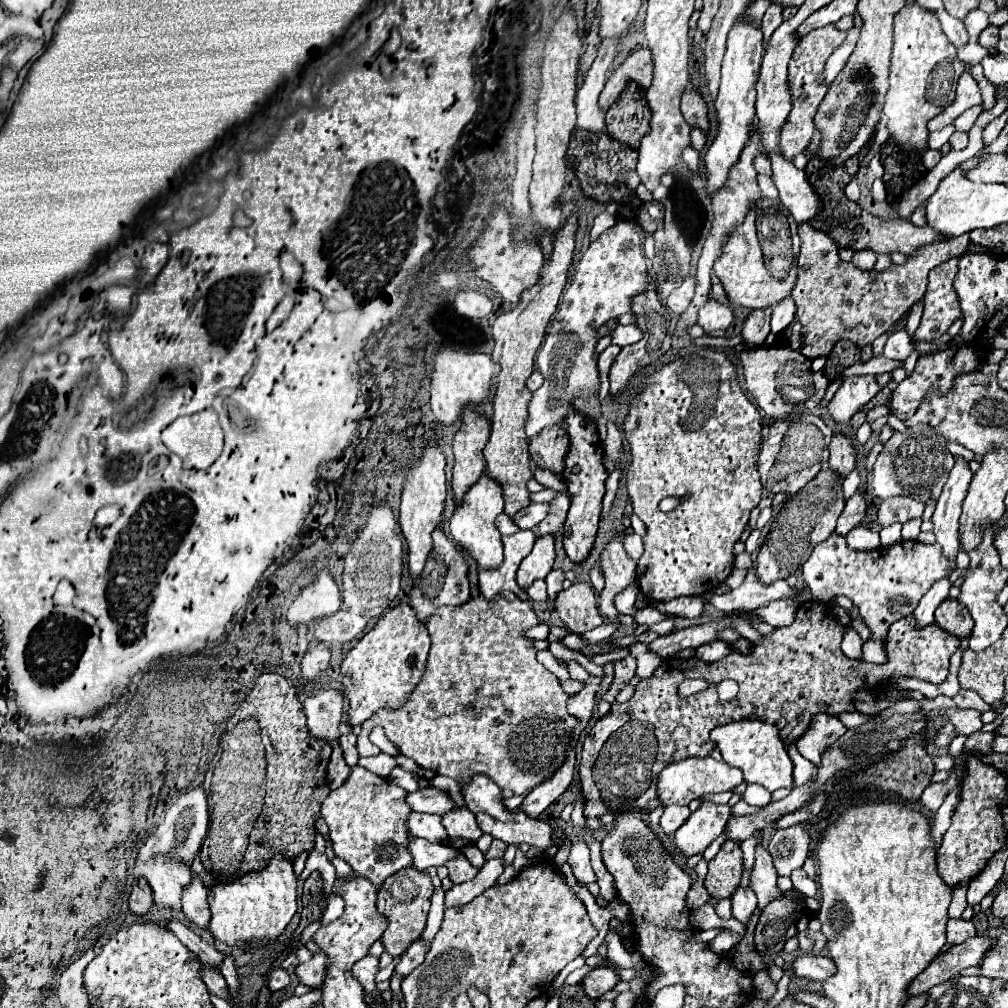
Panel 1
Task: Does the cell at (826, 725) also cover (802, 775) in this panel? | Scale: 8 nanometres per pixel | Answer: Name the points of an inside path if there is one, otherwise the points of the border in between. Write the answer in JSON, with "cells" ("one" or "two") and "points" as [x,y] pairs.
{"cells":"two","points":[[796,745],[798,752],[804,758],[806,758],[806,760],[809,760],[812,764],[814,764],[814,766],[817,767]]}

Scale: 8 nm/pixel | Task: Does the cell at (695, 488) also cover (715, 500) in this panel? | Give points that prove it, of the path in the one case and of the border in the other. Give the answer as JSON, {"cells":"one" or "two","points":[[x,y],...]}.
{"cells":"one","points":[[700,498]]}

